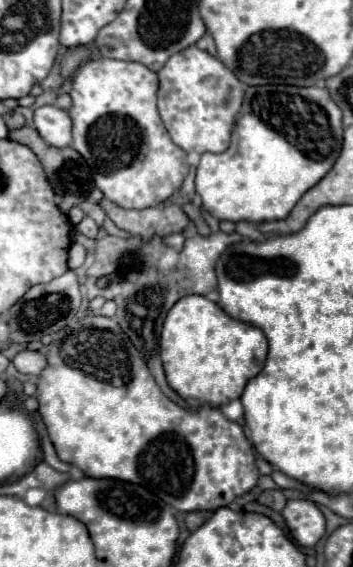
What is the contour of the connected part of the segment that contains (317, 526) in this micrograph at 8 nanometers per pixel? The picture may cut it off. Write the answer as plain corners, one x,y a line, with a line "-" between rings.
289,499
283,509
283,517
293,541
301,547
313,547
325,535
325,517
309,499

